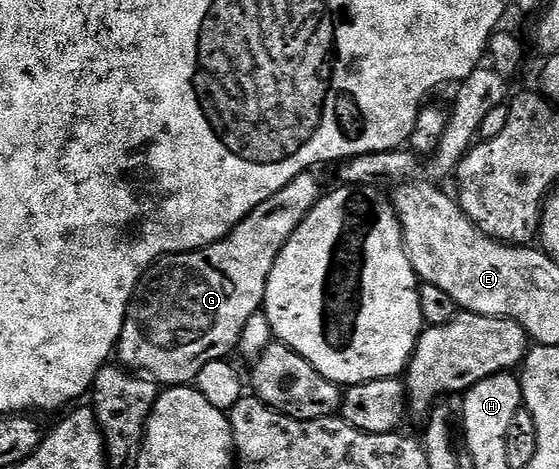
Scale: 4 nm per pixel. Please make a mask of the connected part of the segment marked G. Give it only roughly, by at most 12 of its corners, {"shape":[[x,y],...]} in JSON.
{"shape":[[312,170],[229,236],[161,256],[119,363],[188,386],[231,357],[278,254],[320,201]]}

